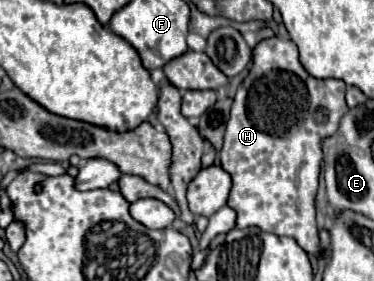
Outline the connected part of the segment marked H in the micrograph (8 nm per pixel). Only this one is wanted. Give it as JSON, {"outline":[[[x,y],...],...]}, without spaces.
{"outline":[[[279,36],[261,40],[253,48],[253,66],[237,88],[231,106],[231,118],[225,130],[225,142],[219,152],[221,166],[233,178],[229,206],[237,212],[235,228],[257,226],[265,232],[291,236],[311,256],[319,254],[319,236],[315,222],[317,178],[323,160],[323,138],[337,132],[341,116],[349,110],[345,104],[345,82],[337,78],[313,78],[299,62],[297,46]]]}

